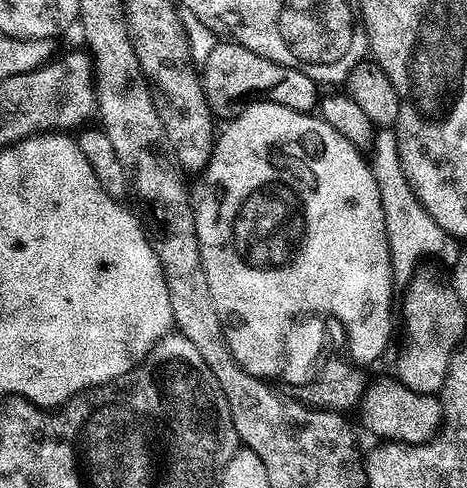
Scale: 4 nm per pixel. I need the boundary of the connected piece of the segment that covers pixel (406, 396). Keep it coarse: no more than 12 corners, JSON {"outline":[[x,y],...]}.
{"outline":[[394,376],[368,385],[359,422],[379,440],[422,446],[443,403]]}

